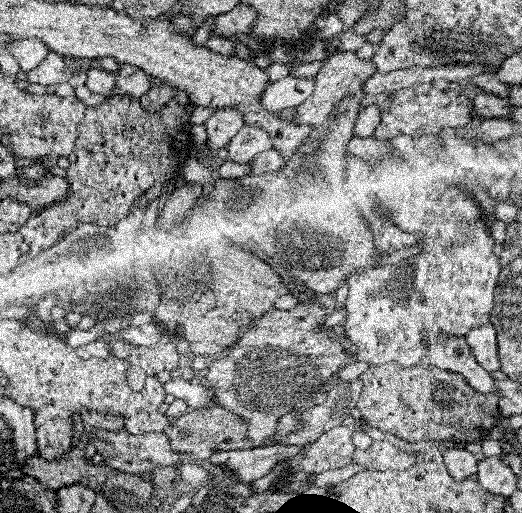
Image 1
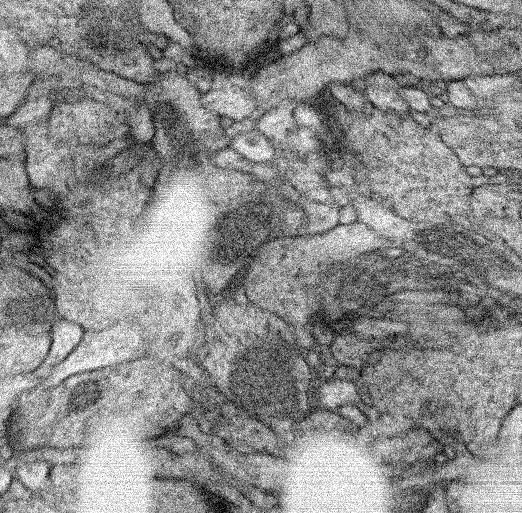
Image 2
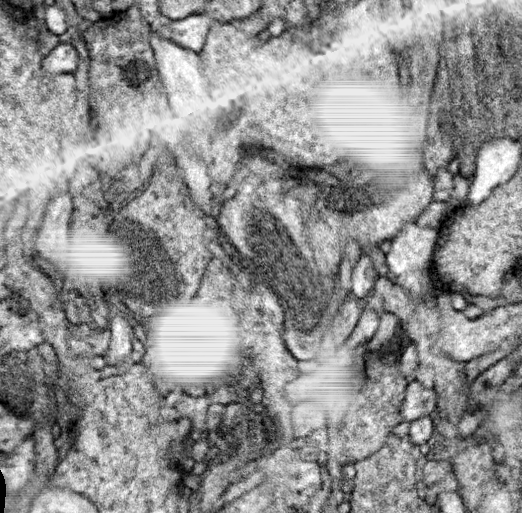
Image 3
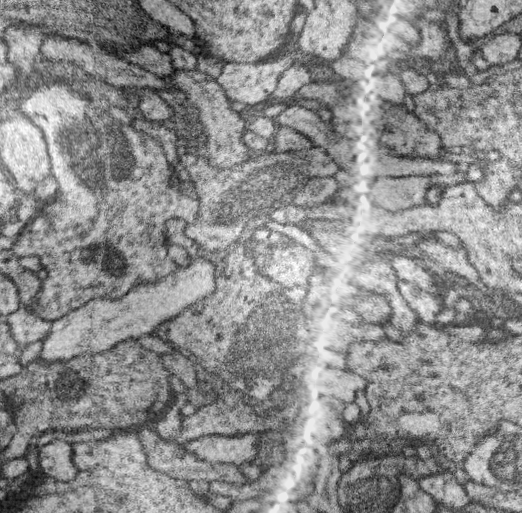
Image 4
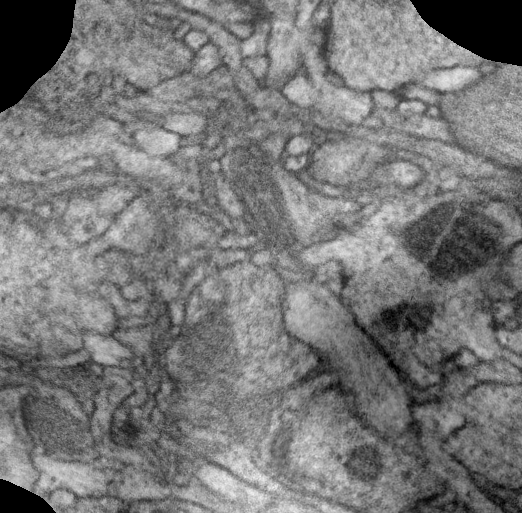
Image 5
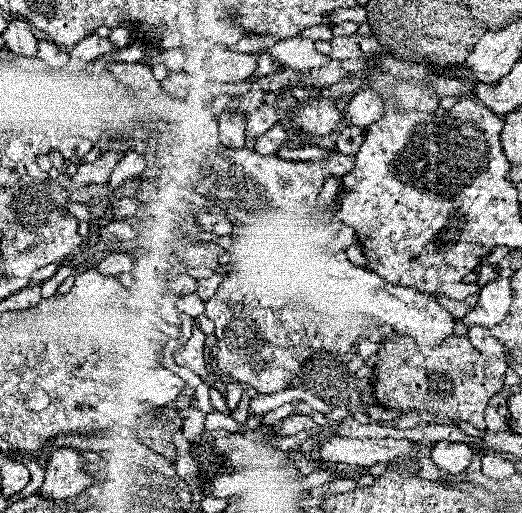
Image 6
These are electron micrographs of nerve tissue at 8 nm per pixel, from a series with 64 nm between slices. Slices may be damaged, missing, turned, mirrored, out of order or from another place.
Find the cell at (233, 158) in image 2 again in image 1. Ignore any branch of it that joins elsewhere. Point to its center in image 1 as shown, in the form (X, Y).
(270, 162)

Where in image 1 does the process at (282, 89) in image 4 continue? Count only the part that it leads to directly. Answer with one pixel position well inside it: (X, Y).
(225, 125)

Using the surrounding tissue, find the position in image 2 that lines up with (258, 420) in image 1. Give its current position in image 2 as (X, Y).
(287, 432)

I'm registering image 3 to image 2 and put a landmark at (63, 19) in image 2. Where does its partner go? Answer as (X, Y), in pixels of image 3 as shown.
(470, 42)

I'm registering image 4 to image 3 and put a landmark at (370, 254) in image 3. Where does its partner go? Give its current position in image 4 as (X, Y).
(243, 121)

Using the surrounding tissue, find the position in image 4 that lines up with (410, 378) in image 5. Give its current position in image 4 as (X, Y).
(67, 303)

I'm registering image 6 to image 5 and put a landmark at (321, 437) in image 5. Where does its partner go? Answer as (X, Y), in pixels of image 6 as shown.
(398, 378)

